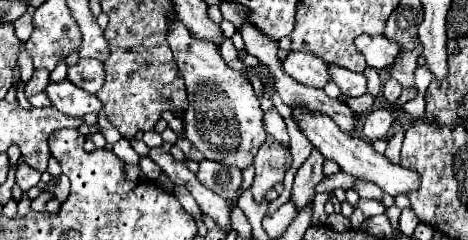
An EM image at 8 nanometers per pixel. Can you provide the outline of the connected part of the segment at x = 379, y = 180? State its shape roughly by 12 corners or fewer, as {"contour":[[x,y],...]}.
{"contour":[[327,114],[291,116],[323,158],[393,198],[419,190],[417,172],[391,164]]}

